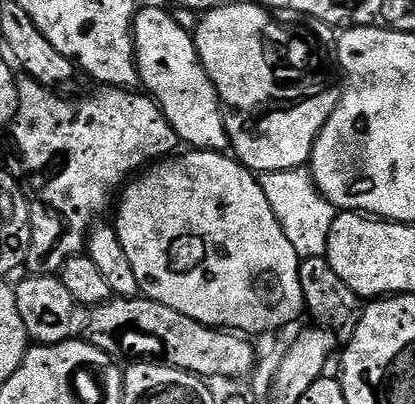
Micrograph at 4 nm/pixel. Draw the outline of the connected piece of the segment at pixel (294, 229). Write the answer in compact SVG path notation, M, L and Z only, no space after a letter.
M302 168L267 172L260 175L259 181L263 196L267 196L267 204L271 204L271 212L275 212L275 220L279 220L279 228L283 228L283 236L287 236L291 248L295 248L295 252L303 260L324 258L327 239L331 237L331 224L335 224L339 211L315 184L312 170Z

